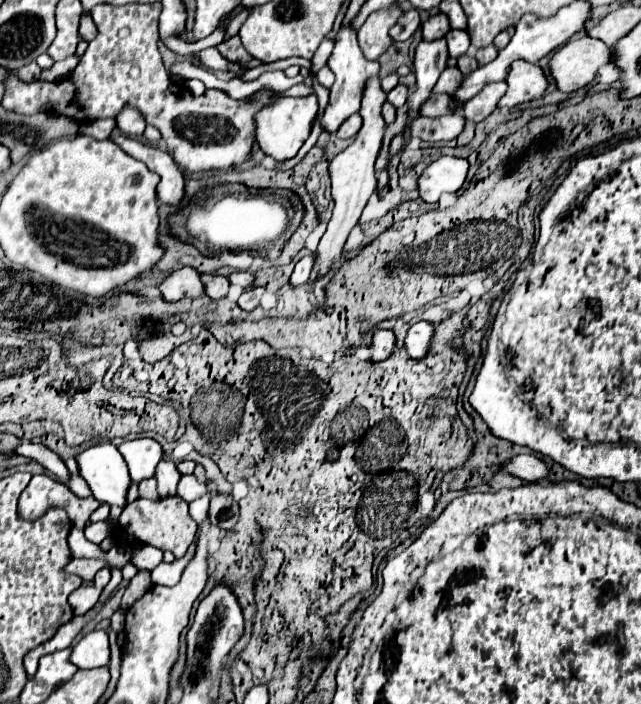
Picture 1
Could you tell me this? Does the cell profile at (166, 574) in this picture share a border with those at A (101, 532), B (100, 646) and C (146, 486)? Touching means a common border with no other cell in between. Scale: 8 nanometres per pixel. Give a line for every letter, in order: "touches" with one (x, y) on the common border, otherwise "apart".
A: apart
B: apart
C: apart

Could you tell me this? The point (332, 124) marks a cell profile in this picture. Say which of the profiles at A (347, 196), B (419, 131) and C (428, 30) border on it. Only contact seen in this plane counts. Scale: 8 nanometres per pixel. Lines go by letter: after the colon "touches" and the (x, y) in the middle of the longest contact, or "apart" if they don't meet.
A: touches (361, 91)
B: apart
C: apart

